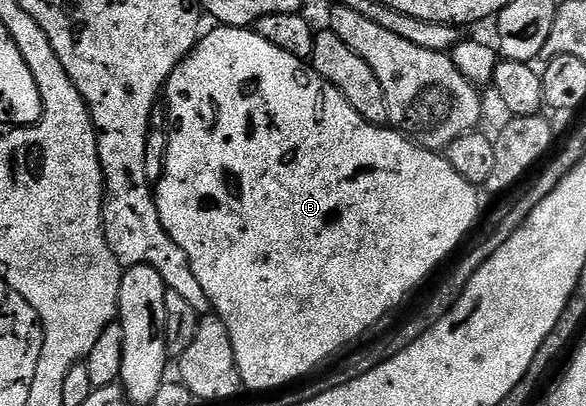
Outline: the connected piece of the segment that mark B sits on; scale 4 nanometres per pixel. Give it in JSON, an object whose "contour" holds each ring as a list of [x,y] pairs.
{"contour":[[[224,25],[214,27],[214,30],[207,37],[205,34],[198,44],[194,46],[193,51],[175,67],[172,75],[166,80],[164,105],[165,101],[166,109],[170,112],[168,121],[172,128],[169,130],[166,142],[166,166],[162,172],[162,178],[159,179],[154,189],[154,202],[158,208],[160,223],[164,227],[164,231],[168,231],[168,235],[176,243],[176,247],[180,247],[180,251],[184,251],[184,255],[188,255],[188,263],[192,267],[192,275],[196,275],[196,280],[200,282],[200,287],[204,287],[204,295],[208,295],[211,310],[228,327],[228,335],[232,335],[232,351],[236,351],[236,367],[240,371],[242,384],[247,390],[278,389],[281,385],[288,384],[289,381],[298,381],[305,373],[312,372],[321,361],[328,360],[341,345],[350,345],[357,337],[364,336],[385,313],[392,312],[465,239],[466,232],[473,227],[474,220],[478,217],[479,190],[475,186],[470,185],[468,179],[460,179],[460,175],[456,175],[456,171],[452,171],[452,163],[448,163],[445,155],[416,144],[405,133],[400,133],[393,127],[373,125],[371,121],[365,121],[350,106],[348,99],[344,99],[344,95],[340,95],[340,91],[336,91],[336,87],[332,87],[332,83],[328,83],[323,79],[307,62],[296,59],[296,55],[288,55],[288,51],[280,51],[280,47],[268,43],[268,39],[260,39],[260,35],[254,32],[253,28]]]}

